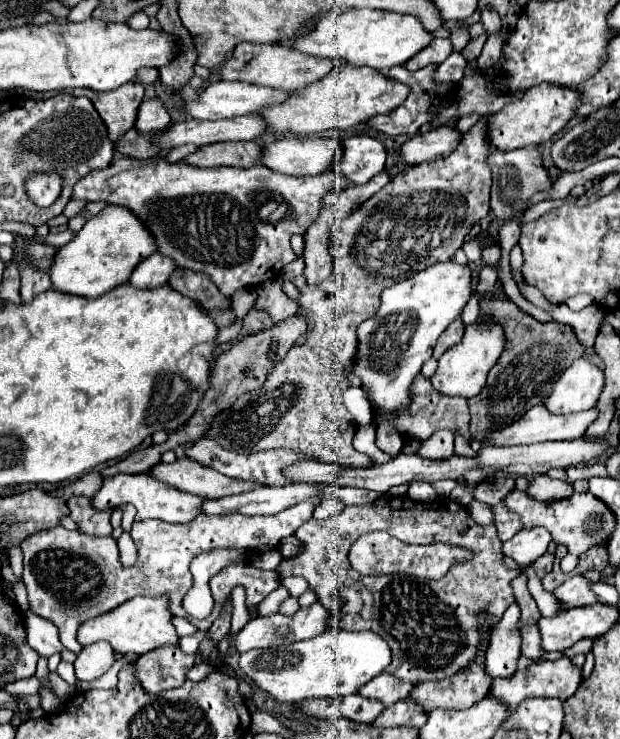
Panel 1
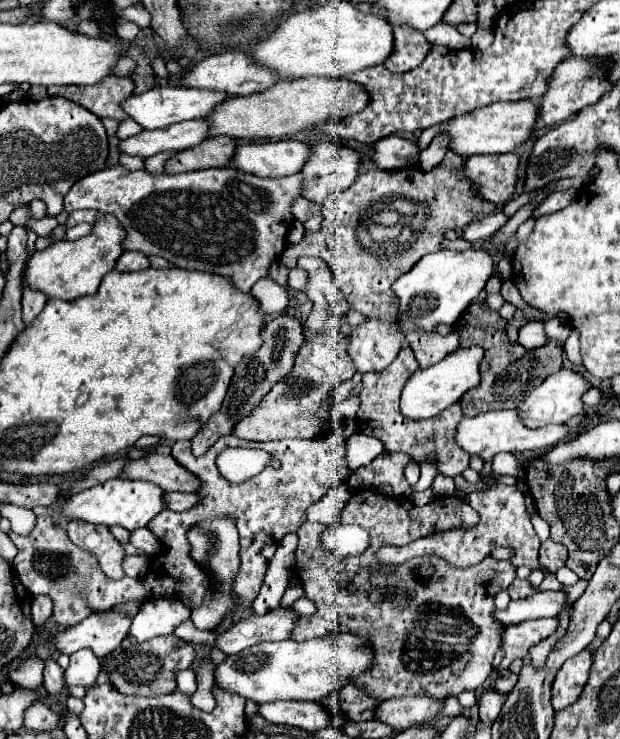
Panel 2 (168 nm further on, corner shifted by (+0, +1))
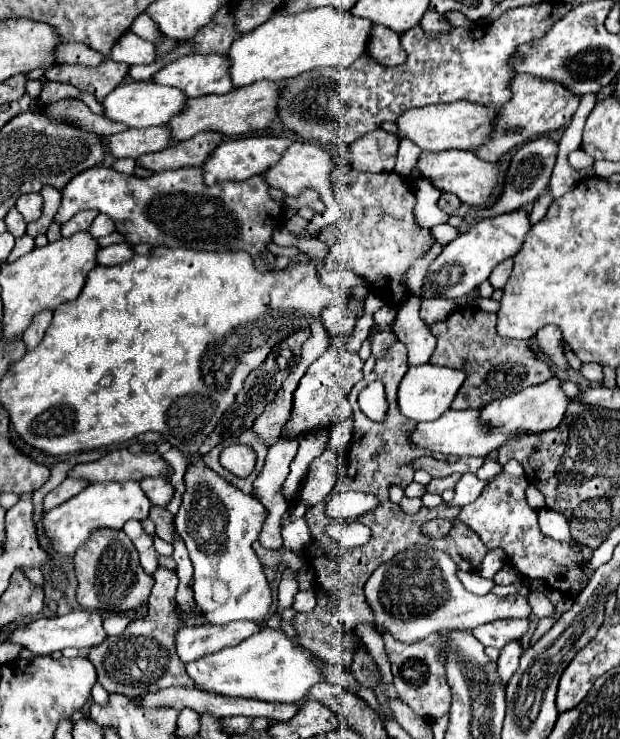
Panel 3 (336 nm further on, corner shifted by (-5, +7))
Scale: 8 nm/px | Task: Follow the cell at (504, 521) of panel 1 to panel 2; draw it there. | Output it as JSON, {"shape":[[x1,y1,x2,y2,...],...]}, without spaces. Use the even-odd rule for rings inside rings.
{"shape":[[496,485,492,489,484,489,484,491,472,491,468,495,468,503,478,511,480,521,478,525,470,527,470,529,448,529,448,531,438,531,428,535,426,539,418,539,412,541,408,545,402,547,384,547,378,557,388,563,388,565,398,565,404,563,408,559,414,557,424,557,424,555,438,555,444,557,450,565,454,567,470,567,476,561,484,559,492,549,496,547,508,547,514,551,510,563,514,567,526,565,530,569,540,569,538,563,538,549,540,549,540,539,530,523,530,517,526,513,526,505,524,505,524,495,516,489,516,487,508,487,508,485]]}

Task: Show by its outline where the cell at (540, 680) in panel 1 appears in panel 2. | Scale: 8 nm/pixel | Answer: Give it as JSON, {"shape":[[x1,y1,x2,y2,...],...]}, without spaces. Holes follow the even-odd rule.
{"shape":[[584,649,576,657,568,659,556,673,552,685,552,705,556,711,578,701,594,663,594,651,596,649]]}

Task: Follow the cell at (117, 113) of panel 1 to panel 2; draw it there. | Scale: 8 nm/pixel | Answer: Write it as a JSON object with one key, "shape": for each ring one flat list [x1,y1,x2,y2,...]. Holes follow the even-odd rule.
{"shape":[[110,75,106,77,106,81,102,81,102,85,50,87,48,93,68,97,70,101,76,101,98,117,112,117,116,121,124,121,126,113,120,109,120,101,134,93,134,81,130,77]]}

